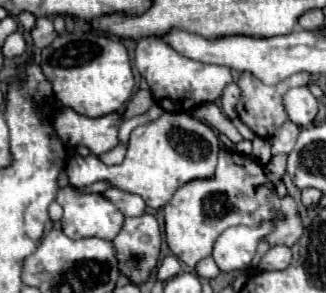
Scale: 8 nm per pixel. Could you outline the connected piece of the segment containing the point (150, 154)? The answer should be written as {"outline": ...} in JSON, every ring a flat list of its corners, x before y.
{"outline":[[164,112,158,120,132,130,128,152,122,164,108,166,98,156,72,156,68,160,68,176,74,188,92,182,108,182,124,192,138,194,150,208,162,208,168,198,192,178,210,178,216,168,220,146,216,132,186,112]]}

